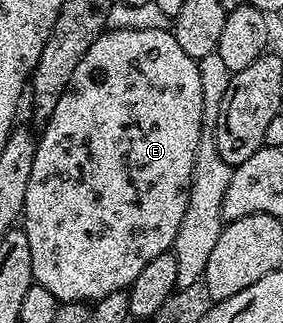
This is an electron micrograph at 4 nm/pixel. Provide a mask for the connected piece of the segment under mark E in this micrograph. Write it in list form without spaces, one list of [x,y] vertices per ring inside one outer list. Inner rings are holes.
[[[143,28],[142,30],[111,30],[100,34],[87,48],[75,76],[71,76],[69,87],[59,96],[55,112],[51,112],[49,121],[44,123],[42,134],[37,138],[37,151],[31,164],[31,180],[27,180],[27,196],[23,211],[23,229],[27,244],[31,244],[31,268],[33,281],[47,288],[58,303],[84,302],[92,304],[111,292],[128,291],[129,285],[155,260],[155,256],[172,251],[175,232],[183,224],[183,212],[187,212],[187,200],[191,192],[191,180],[195,168],[195,152],[201,139],[203,124],[203,84],[199,84],[198,59],[187,56],[179,40],[175,40],[172,29]]]

